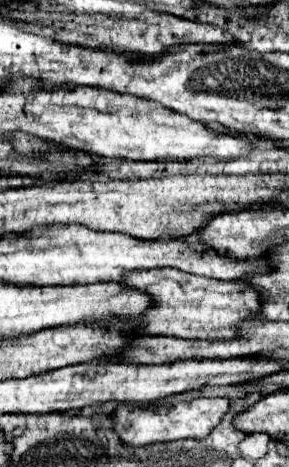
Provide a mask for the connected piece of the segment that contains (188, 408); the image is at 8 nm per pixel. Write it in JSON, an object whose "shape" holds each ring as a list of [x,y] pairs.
{"shape":[[[197,397],[191,401],[177,401],[177,403],[129,403],[119,405],[119,409],[113,413],[115,419],[115,431],[121,437],[123,443],[133,447],[143,447],[151,443],[163,443],[163,441],[175,441],[175,439],[203,439],[207,437],[219,421],[225,417],[225,413],[231,409],[229,399],[205,399]]]}

